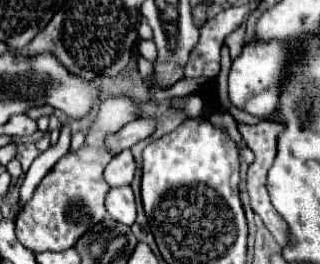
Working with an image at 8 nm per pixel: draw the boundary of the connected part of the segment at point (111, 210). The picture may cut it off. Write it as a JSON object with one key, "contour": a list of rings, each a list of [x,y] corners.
{"contour":[[[130,186],[112,188],[106,196],[106,210],[112,220],[132,226],[136,220],[136,200]]]}

